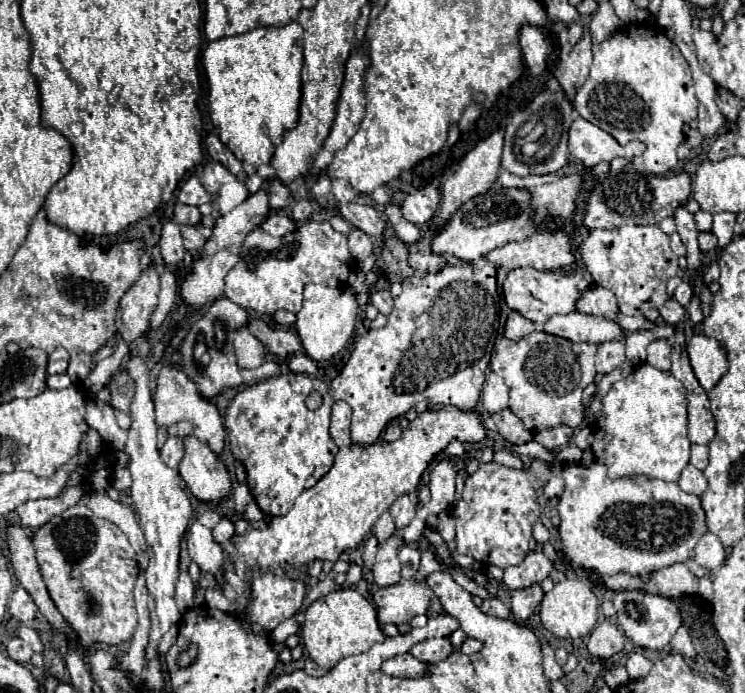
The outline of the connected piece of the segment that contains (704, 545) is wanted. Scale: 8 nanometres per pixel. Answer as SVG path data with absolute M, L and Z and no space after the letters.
M704 532L704 536L700 536L696 548L694 548L694 562L706 570L714 570L718 564L722 564L726 560L726 552L720 546L718 538L712 536L710 532Z

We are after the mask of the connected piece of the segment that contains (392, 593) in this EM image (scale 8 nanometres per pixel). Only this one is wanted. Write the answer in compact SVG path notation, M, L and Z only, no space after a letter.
M400 582L394 586L378 588L372 600L378 608L380 624L402 624L410 622L418 614L426 614L434 594L426 584Z

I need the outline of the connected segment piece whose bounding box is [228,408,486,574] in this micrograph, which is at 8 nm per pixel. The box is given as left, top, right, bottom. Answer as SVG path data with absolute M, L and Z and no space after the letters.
M458 408L426 410L410 422L396 442L384 444L354 444L350 440L348 424L350 420L332 418L330 436L338 446L334 464L312 488L300 492L290 512L274 516L268 524L250 528L244 536L236 538L236 550L228 558L238 574L244 570L268 572L282 564L304 566L314 560L336 562L342 550L360 546L372 534L378 516L384 514L396 498L418 489L428 462L445 450L452 440L478 442L486 434L476 412Z

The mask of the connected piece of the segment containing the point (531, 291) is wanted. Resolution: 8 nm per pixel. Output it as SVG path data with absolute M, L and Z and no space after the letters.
M514 268L508 272L502 292L506 298L506 304L520 312L526 320L534 324L546 322L554 314L568 314L574 310L576 300L582 292L593 284L592 276L587 270L578 268L572 272L540 272L534 268Z

